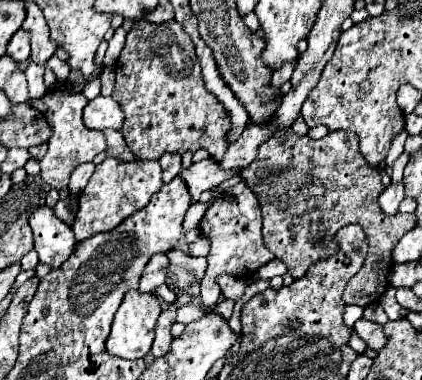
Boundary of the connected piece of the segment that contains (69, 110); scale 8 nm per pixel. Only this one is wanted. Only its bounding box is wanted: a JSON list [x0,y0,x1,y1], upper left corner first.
[32,83,108,189]

